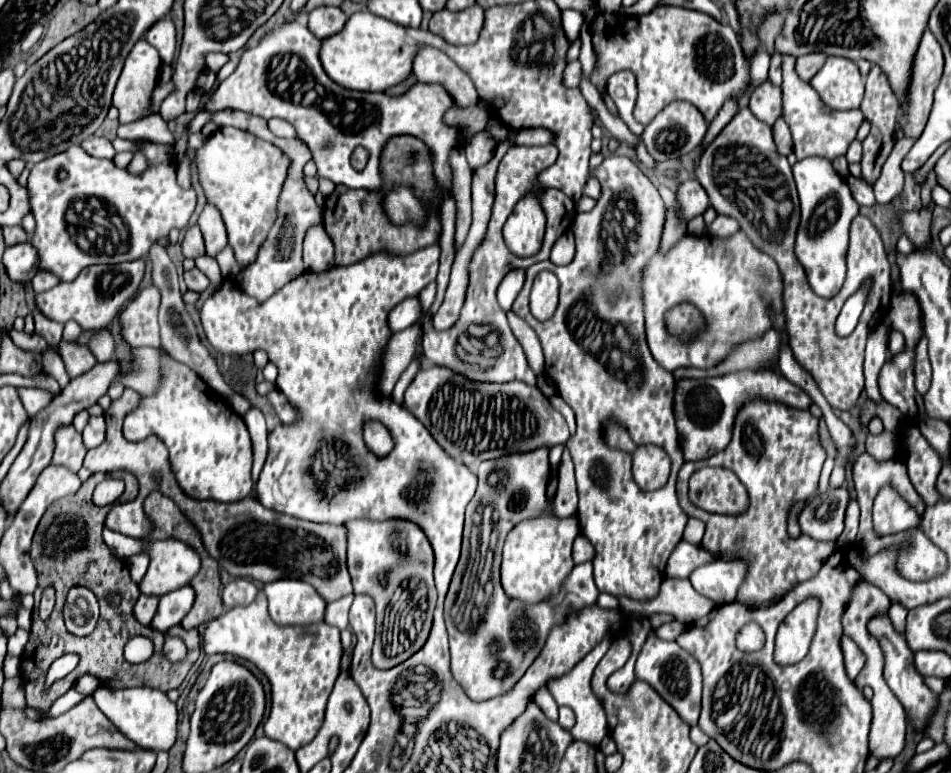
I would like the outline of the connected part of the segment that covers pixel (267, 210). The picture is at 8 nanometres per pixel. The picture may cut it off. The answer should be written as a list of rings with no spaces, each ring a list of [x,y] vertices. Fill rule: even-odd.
[[[228,126],[216,130],[206,144],[194,152],[194,166],[206,200],[222,214],[228,230],[228,244],[232,246],[236,260],[246,266],[256,258],[256,250],[276,218],[276,202],[286,178],[288,158],[284,158],[270,142],[256,138],[246,130]]]

